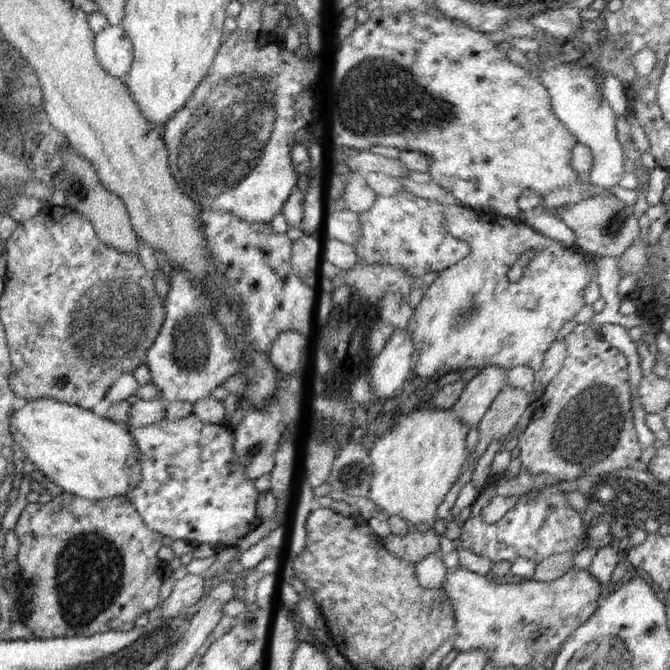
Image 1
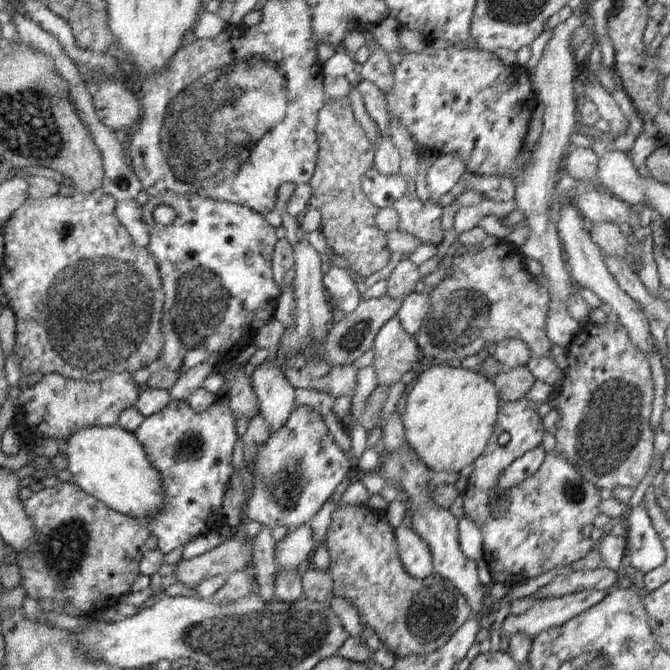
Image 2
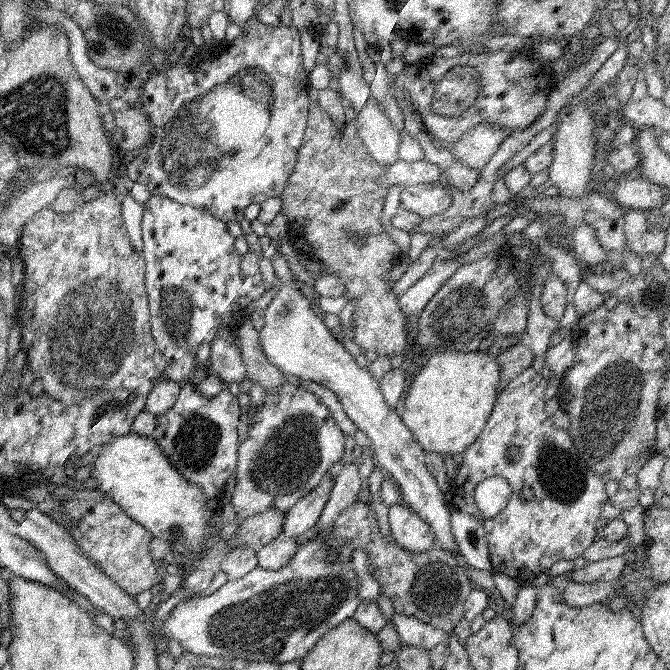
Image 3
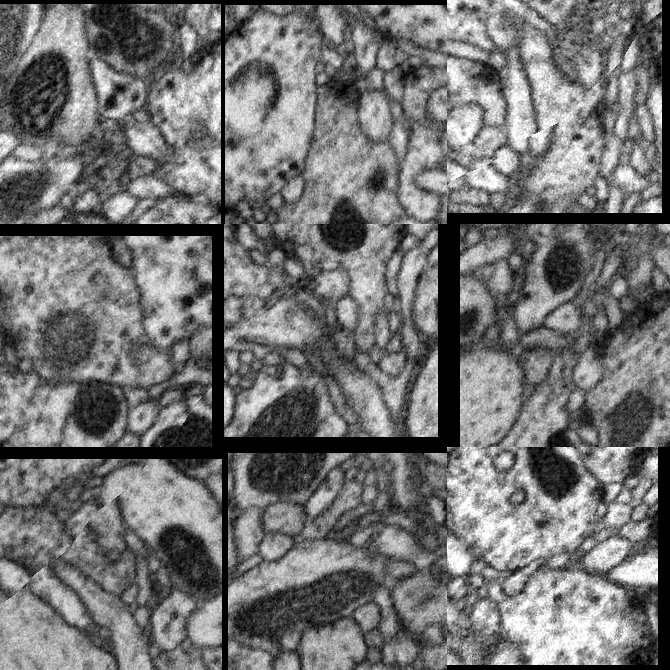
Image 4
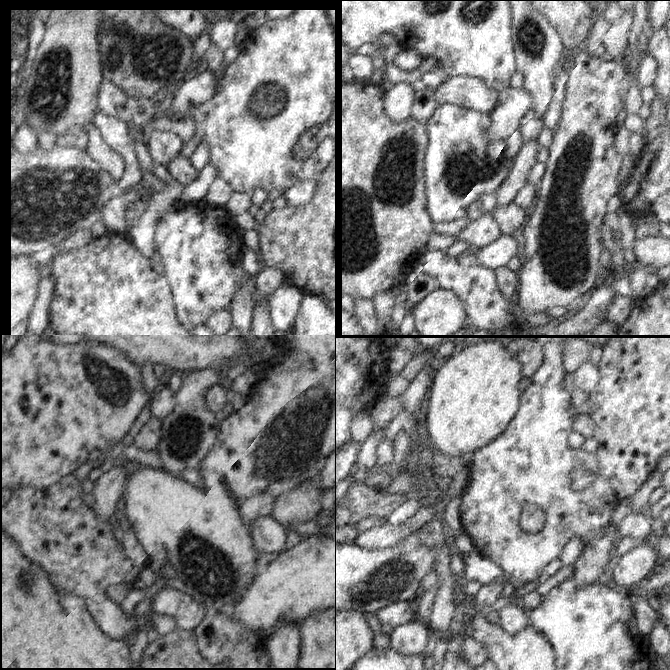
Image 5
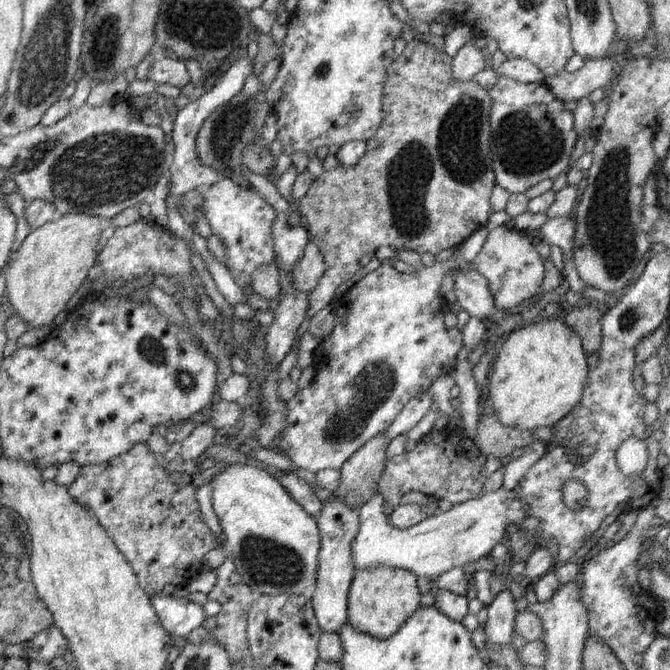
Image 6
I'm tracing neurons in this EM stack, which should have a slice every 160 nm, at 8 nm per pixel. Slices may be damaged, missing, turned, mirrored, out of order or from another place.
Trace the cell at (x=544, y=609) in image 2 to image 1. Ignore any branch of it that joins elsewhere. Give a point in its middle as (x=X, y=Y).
(x=467, y=667)

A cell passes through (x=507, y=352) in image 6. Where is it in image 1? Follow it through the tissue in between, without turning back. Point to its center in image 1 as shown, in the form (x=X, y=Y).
(x=419, y=461)

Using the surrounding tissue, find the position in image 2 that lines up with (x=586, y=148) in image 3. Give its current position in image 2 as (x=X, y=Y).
(x=559, y=168)

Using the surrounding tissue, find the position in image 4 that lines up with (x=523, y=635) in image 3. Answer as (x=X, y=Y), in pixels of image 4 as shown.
(x=509, y=625)

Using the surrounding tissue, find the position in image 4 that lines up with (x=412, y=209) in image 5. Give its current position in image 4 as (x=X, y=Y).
(x=401, y=202)

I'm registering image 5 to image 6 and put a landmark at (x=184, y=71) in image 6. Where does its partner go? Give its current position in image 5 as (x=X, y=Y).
(x=134, y=101)

